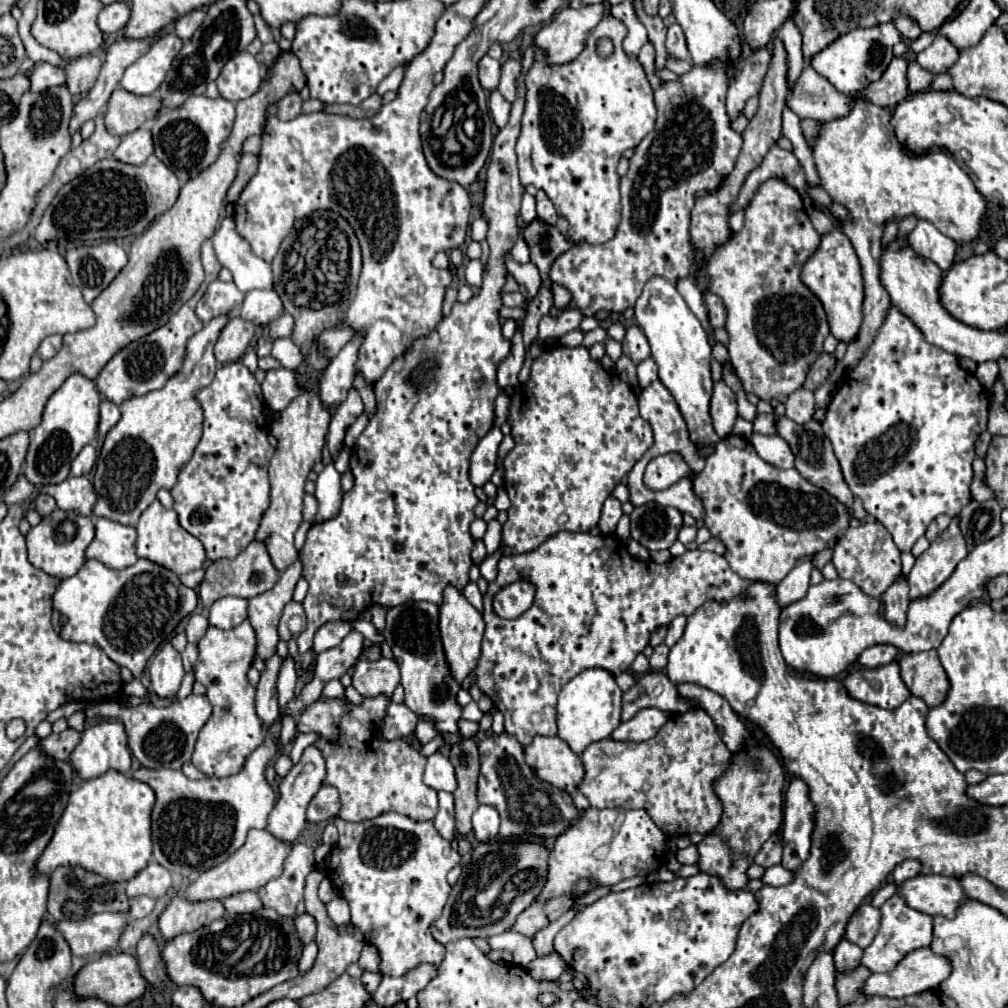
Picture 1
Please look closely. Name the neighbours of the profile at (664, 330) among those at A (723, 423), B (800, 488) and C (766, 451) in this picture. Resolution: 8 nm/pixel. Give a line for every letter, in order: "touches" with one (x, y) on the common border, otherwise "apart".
A: touches (710, 413)
B: touches (713, 449)
C: apart

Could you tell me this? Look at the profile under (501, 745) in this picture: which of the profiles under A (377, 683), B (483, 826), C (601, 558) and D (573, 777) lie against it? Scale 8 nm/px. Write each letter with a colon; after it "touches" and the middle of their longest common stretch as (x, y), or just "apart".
A: apart
B: touches (498, 815)
C: touches (515, 738)
D: touches (541, 777)

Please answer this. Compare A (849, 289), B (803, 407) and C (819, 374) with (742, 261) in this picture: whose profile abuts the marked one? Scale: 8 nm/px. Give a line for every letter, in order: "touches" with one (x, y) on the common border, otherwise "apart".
A: touches (810, 289)
B: touches (793, 393)
C: touches (816, 358)

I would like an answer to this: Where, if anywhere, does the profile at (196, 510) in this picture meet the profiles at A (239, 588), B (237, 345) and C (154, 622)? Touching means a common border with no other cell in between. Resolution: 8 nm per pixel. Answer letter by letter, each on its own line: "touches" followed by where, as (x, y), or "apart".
A: touches (233, 557)
B: touches (228, 363)
C: apart

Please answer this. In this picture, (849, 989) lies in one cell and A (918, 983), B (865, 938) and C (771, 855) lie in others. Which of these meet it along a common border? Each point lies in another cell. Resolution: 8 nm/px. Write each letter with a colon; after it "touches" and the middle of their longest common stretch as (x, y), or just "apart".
A: touches (862, 985)
B: apart
C: apart

